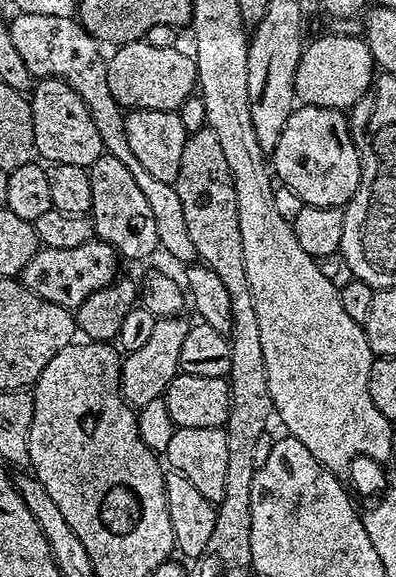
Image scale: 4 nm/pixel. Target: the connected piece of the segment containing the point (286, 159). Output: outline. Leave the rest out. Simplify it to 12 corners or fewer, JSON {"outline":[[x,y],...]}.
{"outline":[[294,107],[271,168],[302,205],[348,204],[361,177],[350,117]]}

